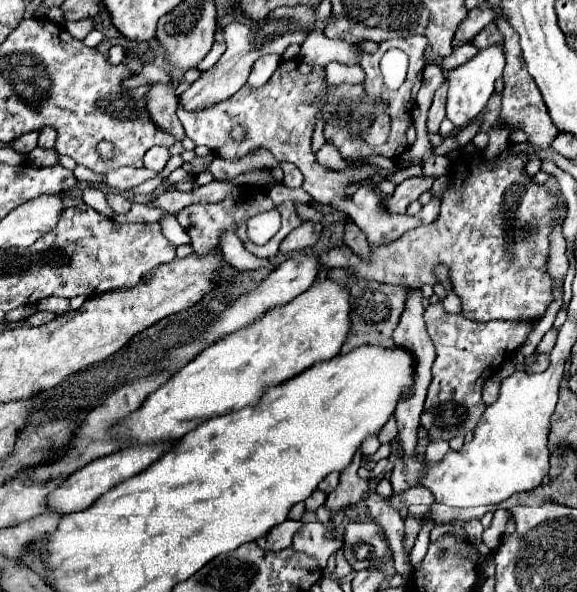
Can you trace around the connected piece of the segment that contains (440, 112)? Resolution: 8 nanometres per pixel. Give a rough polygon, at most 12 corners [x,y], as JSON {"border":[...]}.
{"border":[[447,81],[435,91],[427,129],[439,133],[445,119]]}

